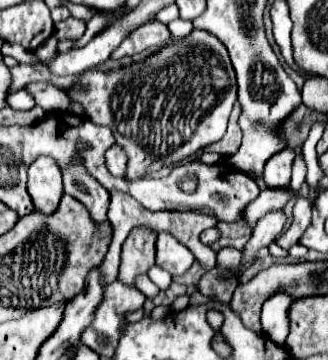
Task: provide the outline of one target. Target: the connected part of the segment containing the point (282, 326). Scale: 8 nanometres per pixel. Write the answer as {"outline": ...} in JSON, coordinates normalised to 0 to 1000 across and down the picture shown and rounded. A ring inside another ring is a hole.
{"outline":[[[845,811],[802,844],[802,867],[796,867],[802,922],[851,956],[869,956],[869,939],[881,928],[881,850],[887,850],[887,839],[893,833],[881,817]]]}

